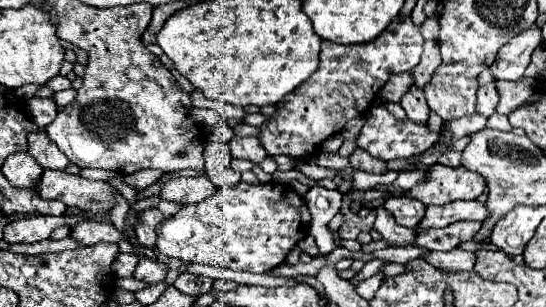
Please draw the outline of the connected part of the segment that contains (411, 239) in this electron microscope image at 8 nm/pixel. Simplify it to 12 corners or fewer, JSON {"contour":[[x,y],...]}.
{"contour":[[378,206],[374,230],[390,246],[414,246],[418,234]]}

